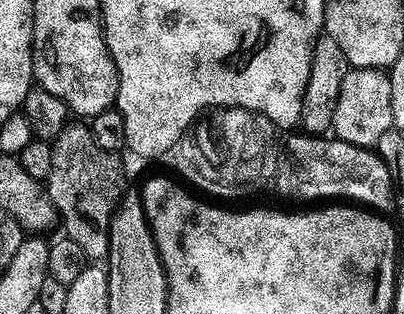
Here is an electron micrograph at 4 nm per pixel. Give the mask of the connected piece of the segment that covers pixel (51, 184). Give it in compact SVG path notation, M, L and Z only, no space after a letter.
M68 124L61 136L53 139L53 172L45 183L47 195L55 205L62 233L81 247L92 263L99 264L110 252L110 222L125 193L123 162L118 153L101 148L93 140L90 125Z

